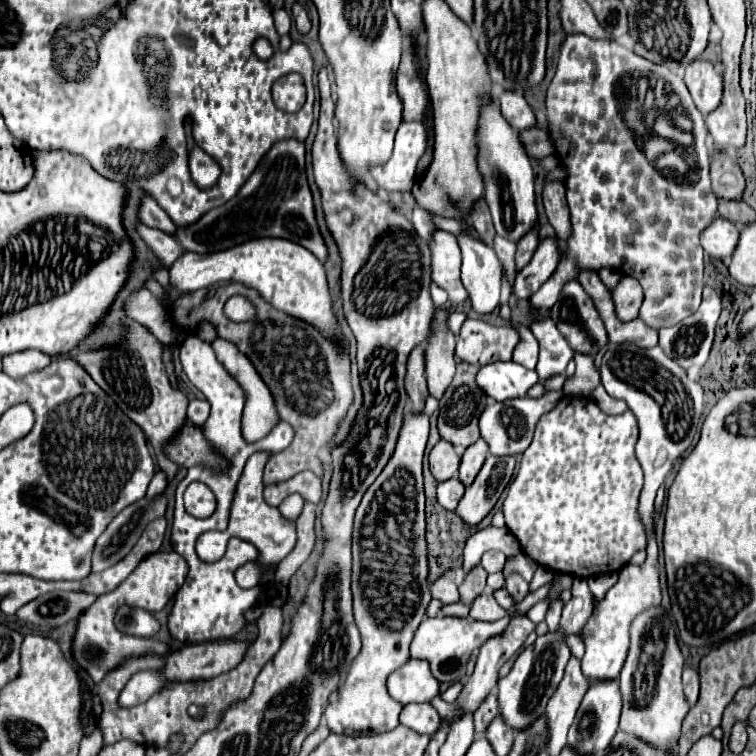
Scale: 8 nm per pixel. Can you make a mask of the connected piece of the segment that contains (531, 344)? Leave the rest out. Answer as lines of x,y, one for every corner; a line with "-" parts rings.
518,324
514,328
518,328
518,332
522,332
522,344
514,350
514,358
512,360
518,362
518,364
522,364
524,368
534,370
536,368
536,362
538,362
538,342
532,336
530,328
526,328
522,324

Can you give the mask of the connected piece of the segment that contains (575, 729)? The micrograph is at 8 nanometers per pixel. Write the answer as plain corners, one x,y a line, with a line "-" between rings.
616,678
614,680
594,680
570,726
568,744
576,748
576,752
582,752
582,754
598,754
600,750
606,750
618,730
620,712
622,712
622,694
620,694
618,680

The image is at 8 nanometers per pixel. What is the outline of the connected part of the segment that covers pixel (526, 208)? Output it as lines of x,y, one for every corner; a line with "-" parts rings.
494,102
482,108
478,144
480,144
478,166
486,182
484,200
490,208
496,234
512,242
518,242
538,222
536,196
534,196
534,174
532,174
530,160
518,140
518,132
514,132
510,124
506,124
506,118
500,114
500,108

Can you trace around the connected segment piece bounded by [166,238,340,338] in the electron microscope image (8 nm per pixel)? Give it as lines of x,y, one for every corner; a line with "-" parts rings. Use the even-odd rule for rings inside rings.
256,238
238,244
230,250
214,252
214,254
184,252
170,266
168,272
170,272
170,288
166,290
168,302
174,302
182,294
194,292
198,288
208,288
218,282
234,280
256,290
274,308
298,316
308,324
314,324
314,328
318,328
324,336
330,338
340,336
340,326
332,312
332,300
330,300
322,262
296,242
284,238

